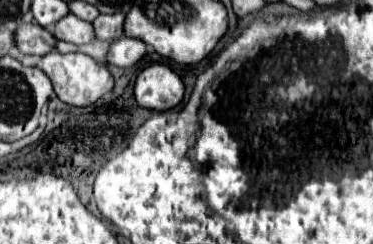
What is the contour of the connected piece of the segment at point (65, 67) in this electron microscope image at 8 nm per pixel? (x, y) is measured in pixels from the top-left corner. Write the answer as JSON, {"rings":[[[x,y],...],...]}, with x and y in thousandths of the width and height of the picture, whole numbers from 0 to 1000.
{"rings":[[[137,209],[137,217],[110,234],[99,275],[110,291],[121,291],[121,307],[137,324],[153,398],[169,422],[196,430],[196,439],[233,439],[233,430],[265,414],[276,389],[303,373],[303,340],[308,332],[303,332],[303,307],[292,299],[287,266],[271,266],[271,258],[249,250],[239,225],[223,225],[223,217]]]}

